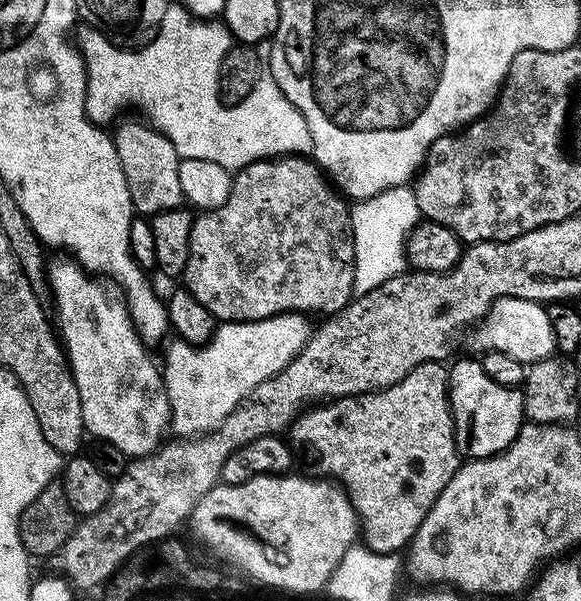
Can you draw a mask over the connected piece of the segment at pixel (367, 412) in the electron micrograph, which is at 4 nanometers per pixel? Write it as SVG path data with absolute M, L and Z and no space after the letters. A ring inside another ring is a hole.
M442 362L417 365L401 381L382 391L365 395L346 395L344 399L324 401L298 415L289 428L289 443L296 452L307 455L318 474L338 481L347 492L359 516L362 542L378 554L402 552L417 533L441 489L461 465L455 448L455 426L451 402L447 400L449 371Z

